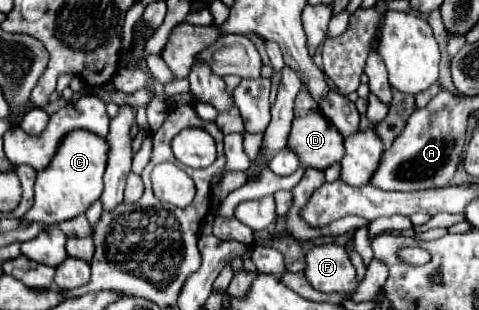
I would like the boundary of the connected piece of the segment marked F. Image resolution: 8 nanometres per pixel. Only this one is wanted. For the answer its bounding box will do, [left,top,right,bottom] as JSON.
[304,244,358,294]

